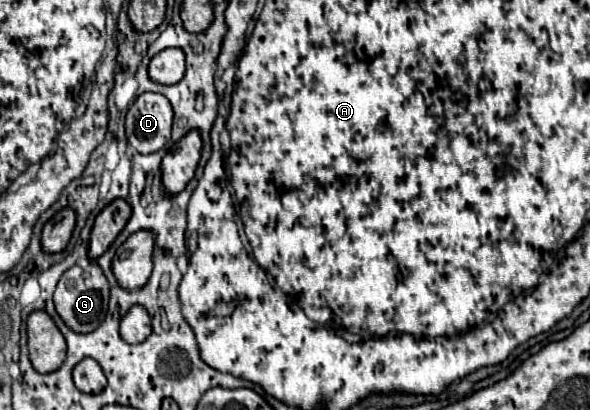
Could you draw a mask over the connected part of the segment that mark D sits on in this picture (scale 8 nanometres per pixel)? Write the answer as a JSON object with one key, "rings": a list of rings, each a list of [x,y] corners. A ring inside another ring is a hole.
{"rings":[[[141,93],[127,111],[127,141],[139,153],[153,153],[165,147],[171,137],[173,107],[161,93]]]}

